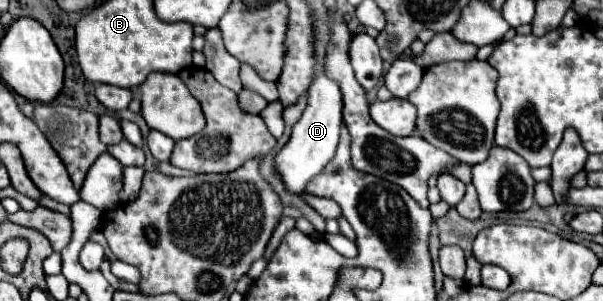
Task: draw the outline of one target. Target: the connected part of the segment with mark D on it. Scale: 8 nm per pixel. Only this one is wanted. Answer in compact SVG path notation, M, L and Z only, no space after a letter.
M319 74L309 88L309 102L303 116L293 126L287 144L275 156L275 172L291 194L303 194L307 184L317 174L321 174L327 162L331 162L331 158L335 156L335 150L339 144L341 108L343 108L343 102L341 102L339 86L333 80L329 80L325 74Z

